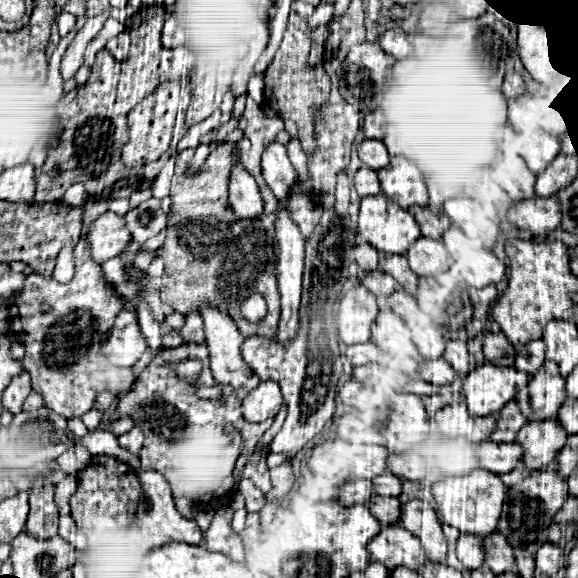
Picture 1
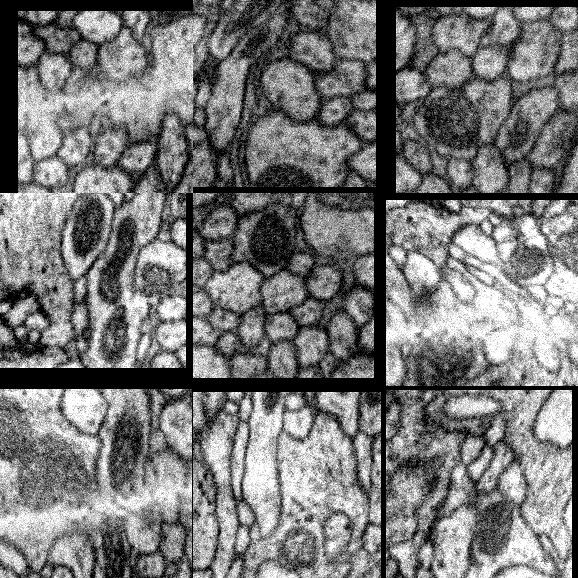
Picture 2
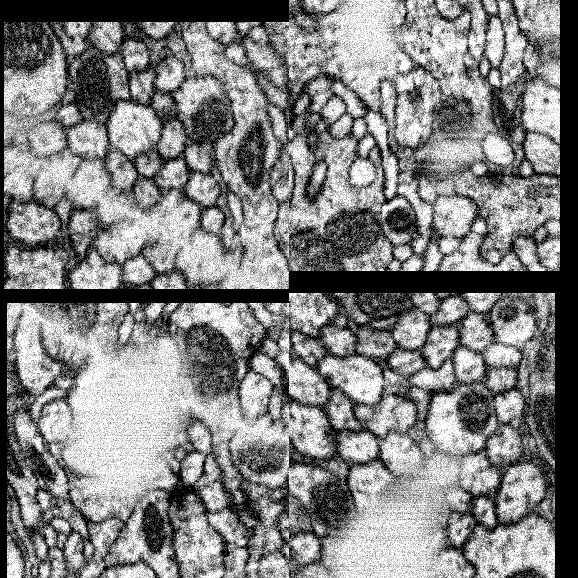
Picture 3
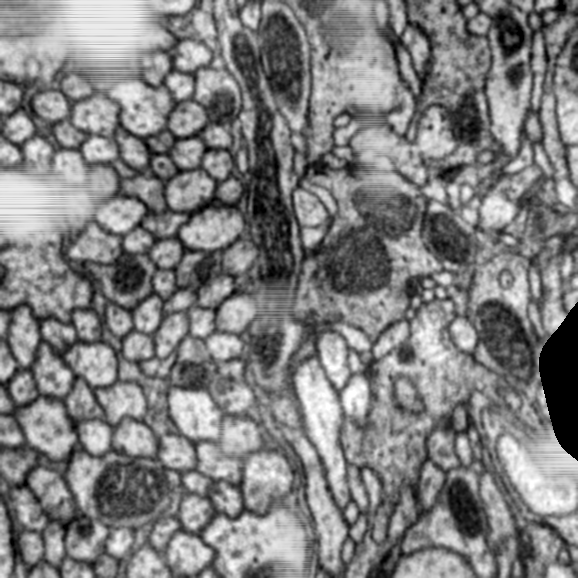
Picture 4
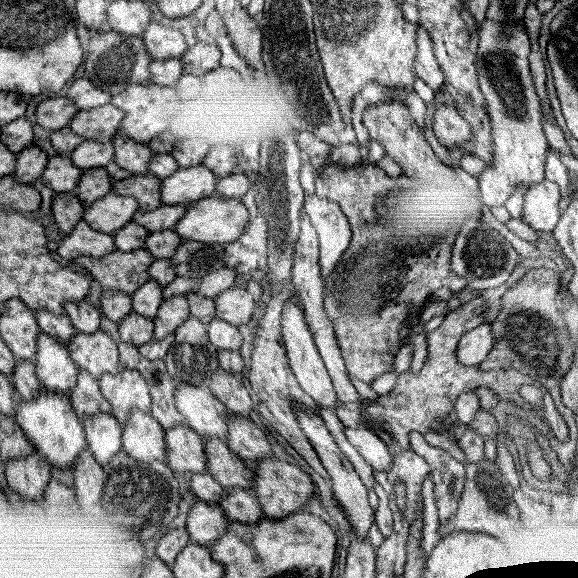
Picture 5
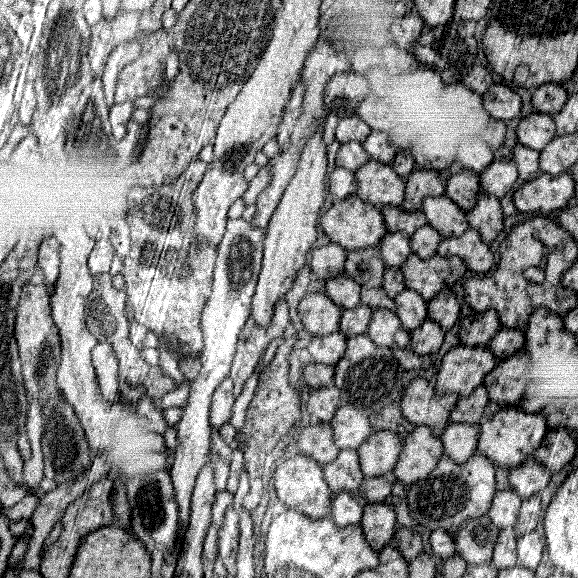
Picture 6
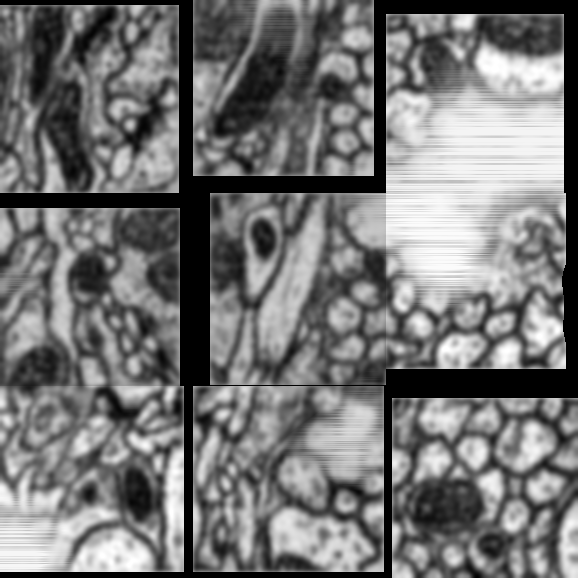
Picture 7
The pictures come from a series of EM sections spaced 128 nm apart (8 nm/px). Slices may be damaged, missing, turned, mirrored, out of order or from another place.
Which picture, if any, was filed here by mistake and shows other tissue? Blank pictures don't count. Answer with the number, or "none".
none

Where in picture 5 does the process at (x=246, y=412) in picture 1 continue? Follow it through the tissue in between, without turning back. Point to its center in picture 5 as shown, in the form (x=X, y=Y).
(x=306, y=364)

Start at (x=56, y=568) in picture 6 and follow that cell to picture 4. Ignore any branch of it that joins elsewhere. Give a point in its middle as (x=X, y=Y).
(x=459, y=523)

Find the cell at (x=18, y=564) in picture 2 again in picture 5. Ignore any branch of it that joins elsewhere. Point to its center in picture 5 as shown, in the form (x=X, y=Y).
(x=383, y=384)

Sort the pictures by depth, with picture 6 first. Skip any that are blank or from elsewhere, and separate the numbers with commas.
6, 7, 5, 4, 2, 3, 1

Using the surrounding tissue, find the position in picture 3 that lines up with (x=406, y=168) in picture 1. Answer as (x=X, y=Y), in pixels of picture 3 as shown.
(x=165, y=201)

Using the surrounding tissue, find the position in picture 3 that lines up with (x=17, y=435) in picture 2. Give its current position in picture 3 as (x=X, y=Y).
(x=343, y=226)

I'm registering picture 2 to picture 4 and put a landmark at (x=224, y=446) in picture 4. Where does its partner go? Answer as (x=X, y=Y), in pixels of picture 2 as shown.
(x=326, y=63)

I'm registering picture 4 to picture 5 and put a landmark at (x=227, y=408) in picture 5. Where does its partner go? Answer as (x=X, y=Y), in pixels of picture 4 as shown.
(x=229, y=412)

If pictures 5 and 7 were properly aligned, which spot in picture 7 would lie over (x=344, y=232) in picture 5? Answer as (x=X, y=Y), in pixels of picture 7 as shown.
(x=255, y=225)

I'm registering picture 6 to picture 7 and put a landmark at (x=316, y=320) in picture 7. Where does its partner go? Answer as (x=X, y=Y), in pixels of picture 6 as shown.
(x=299, y=320)

